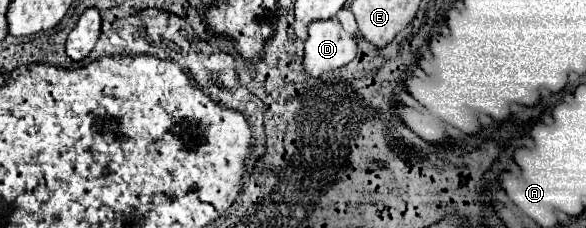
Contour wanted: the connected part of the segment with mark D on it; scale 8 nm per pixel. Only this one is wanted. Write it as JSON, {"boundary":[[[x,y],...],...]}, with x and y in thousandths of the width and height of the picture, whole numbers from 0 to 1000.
{"boundary":[[[544,88],[527,105],[527,167],[520,175],[517,298],[524,333],[544,342],[548,325],[585,298],[606,254],[609,184],[565,88]]]}

